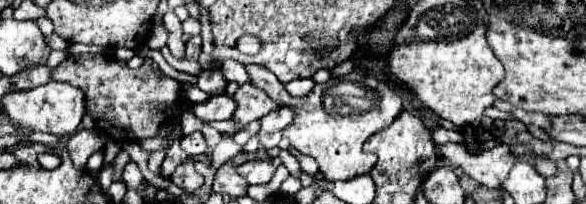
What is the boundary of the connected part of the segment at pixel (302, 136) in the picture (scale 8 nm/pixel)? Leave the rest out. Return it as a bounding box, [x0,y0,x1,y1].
[246,65,402,181]

